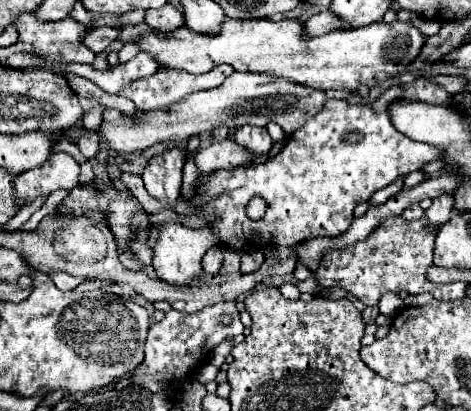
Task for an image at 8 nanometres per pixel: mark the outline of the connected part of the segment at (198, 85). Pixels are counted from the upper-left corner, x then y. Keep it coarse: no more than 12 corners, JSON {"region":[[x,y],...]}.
{"region":[[231,65],[193,75],[159,69],[131,81],[119,97],[139,111],[169,109],[191,93],[219,87]]}

